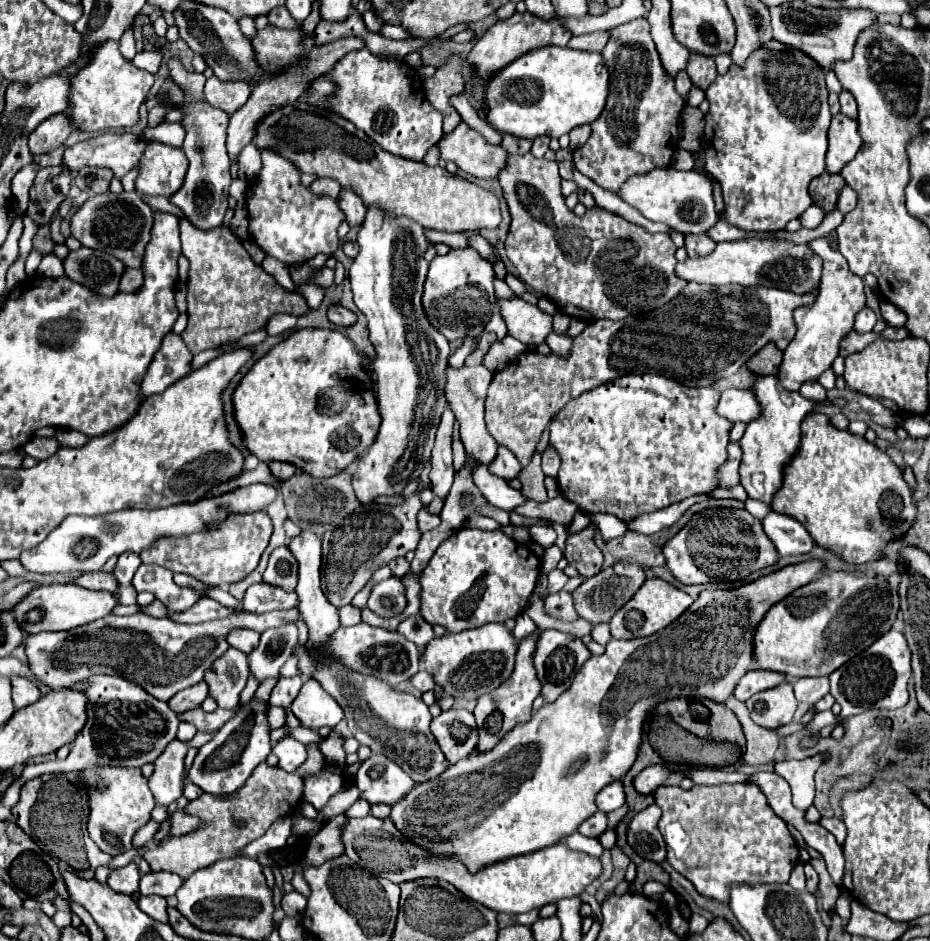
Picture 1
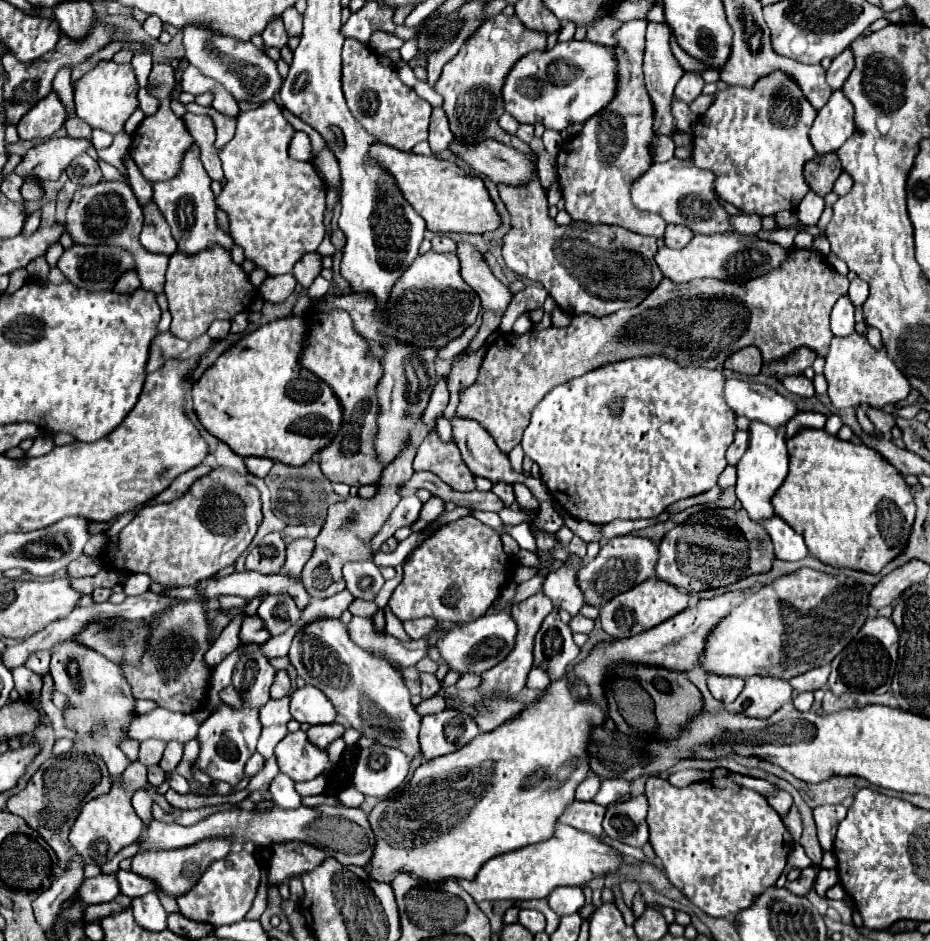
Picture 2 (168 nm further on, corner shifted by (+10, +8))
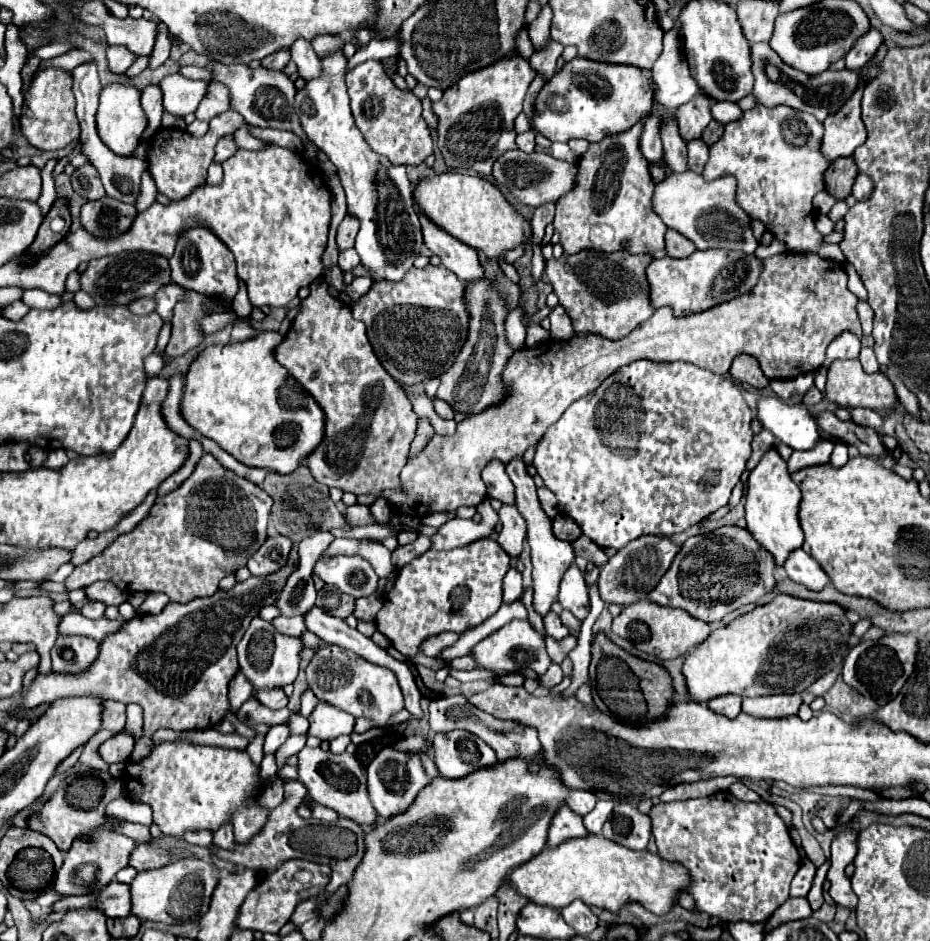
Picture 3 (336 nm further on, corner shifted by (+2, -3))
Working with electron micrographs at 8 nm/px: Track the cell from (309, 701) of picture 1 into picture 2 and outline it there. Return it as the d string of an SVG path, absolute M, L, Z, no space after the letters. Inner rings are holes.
M314 686L296 688L290 696L290 714L298 722L330 724L336 718L332 702Z

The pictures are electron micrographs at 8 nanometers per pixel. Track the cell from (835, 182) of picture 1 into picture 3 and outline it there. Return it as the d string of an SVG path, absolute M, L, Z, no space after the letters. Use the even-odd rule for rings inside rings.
M852 157L836 159L824 173L826 191L830 195L834 195L836 199L846 199L852 191L856 175L858 175L858 167L856 167Z

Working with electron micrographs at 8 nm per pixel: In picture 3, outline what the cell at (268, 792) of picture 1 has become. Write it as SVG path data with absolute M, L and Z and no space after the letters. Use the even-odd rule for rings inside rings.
M196 857L180 859L160 869L140 871L136 879L130 883L130 905L132 905L130 913L142 921L154 921L166 925L196 921L208 911L216 883L218 883L218 869L214 869L210 861L202 861Z

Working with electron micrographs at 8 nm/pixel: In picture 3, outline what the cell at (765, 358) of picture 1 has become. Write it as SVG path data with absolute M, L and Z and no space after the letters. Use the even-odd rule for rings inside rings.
M738 355L730 367L730 375L742 383L748 383L756 389L766 387L770 381L764 377L762 369L758 367L758 361L750 355Z

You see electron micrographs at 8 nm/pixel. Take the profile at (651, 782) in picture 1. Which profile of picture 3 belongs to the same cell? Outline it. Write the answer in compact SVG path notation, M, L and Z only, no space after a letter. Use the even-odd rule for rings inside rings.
M598 801L596 807L588 815L584 815L584 827L586 827L588 835L600 835L600 829L612 809L614 809L612 801Z

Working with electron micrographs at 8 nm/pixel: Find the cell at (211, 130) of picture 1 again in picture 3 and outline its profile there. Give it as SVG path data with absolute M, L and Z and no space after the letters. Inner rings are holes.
M194 227L190 233L178 239L178 247L170 259L170 267L172 267L172 281L186 291L196 291L202 295L210 297L214 295L222 299L232 299L238 291L234 255L230 255L230 249L224 247L220 239L214 239L210 231L202 231L200 227Z

